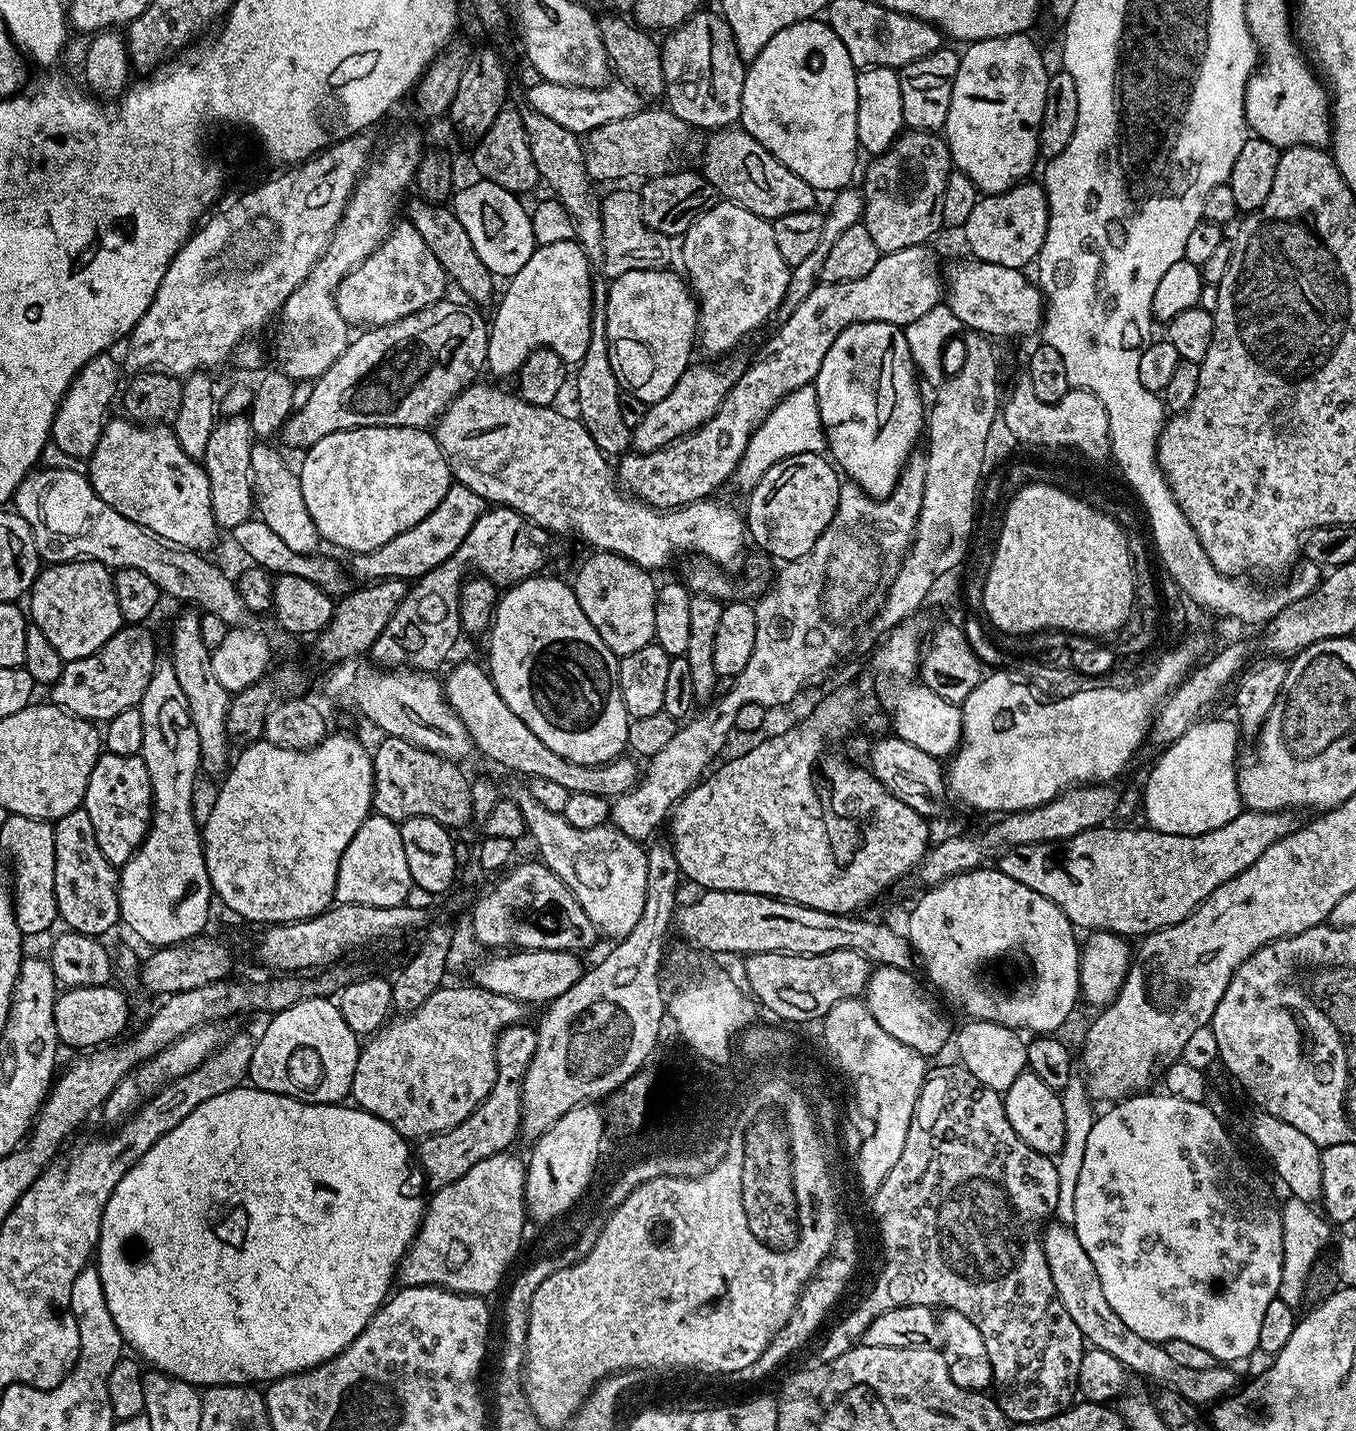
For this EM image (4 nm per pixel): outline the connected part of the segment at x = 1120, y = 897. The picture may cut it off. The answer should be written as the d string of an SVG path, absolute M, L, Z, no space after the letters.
M1242 810L1238 818L1226 826L1218 826L1218 830L1193 836L1166 834L1147 826L1088 828L1063 842L1022 844L1010 848L999 857L998 871L1014 878L1014 882L1022 882L1022 886L1030 886L1030 890L1042 894L1042 898L1050 898L1050 902L1054 902L1054 906L1058 906L1058 910L1062 910L1062 914L1066 914L1066 918L1070 918L1077 929L1112 932L1125 938L1143 938L1150 932L1182 922L1211 892L1218 890L1218 886L1230 882L1230 878L1242 874L1242 870L1258 862L1258 858L1262 858L1262 854L1266 854L1274 842L1296 831L1296 816L1297 813L1292 810Z

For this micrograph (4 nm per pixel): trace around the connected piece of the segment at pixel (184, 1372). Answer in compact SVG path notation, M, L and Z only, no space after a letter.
M241 1086L226 1094L206 1098L206 1102L194 1106L194 1110L190 1110L190 1114L186 1114L186 1118L182 1118L182 1122L178 1122L178 1126L174 1126L174 1130L170 1130L168 1134L162 1134L162 1138L158 1138L158 1142L154 1142L154 1146L150 1146L150 1150L146 1150L146 1154L142 1154L140 1161L134 1166L130 1166L130 1170L126 1170L126 1174L118 1182L118 1186L114 1186L114 1192L110 1194L110 1198L102 1210L100 1236L96 1239L94 1249L94 1267L102 1282L102 1294L106 1298L110 1318L114 1318L114 1326L118 1326L125 1345L129 1349L132 1347L131 1351L141 1361L149 1360L152 1363L149 1365L155 1371L165 1372L174 1378L182 1378L187 1384L197 1386L215 1386L217 1384L251 1384L256 1386L261 1383L259 1380L264 1380L263 1382L281 1380L283 1376L292 1376L295 1372L305 1372L307 1368L316 1368L325 1360L334 1358L339 1352L346 1350L346 1346L350 1346L350 1342L354 1342L354 1338L358 1338L358 1334L362 1334L362 1330L366 1330L370 1318L374 1318L374 1314L379 1310L381 1304L388 1299L390 1289L393 1287L393 1285L391 1286L392 1280L394 1284L394 1277L400 1267L400 1259L412 1245L416 1231L420 1228L420 1218L424 1215L425 1205L422 1200L420 1204L418 1197L407 1196L404 1193L404 1183L408 1180L408 1147L410 1147L409 1141L402 1134L398 1134L398 1130L394 1130L394 1126L382 1122L382 1118L378 1118L374 1114L363 1112L362 1109L349 1106L344 1102L307 1104L301 1100L267 1092L261 1088Z

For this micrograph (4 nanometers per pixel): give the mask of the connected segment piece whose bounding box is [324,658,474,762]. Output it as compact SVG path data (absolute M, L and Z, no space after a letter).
M364 658L341 660L336 668L324 680L324 692L332 700L337 700L344 708L353 708L361 712L376 728L381 728L384 736L400 736L406 742L418 746L427 752L445 756L447 760L464 762L468 755L473 755L474 745L462 718L450 706L444 697L444 685L430 672L417 672L415 670L389 670L384 666L377 666Z

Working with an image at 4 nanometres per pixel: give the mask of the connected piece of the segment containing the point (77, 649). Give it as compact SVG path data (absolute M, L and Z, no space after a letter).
M69 560L67 564L48 564L32 583L31 600L31 623L38 630L42 630L46 638L50 638L54 650L58 650L65 662L94 654L122 627L118 598L114 596L112 572L97 560Z

